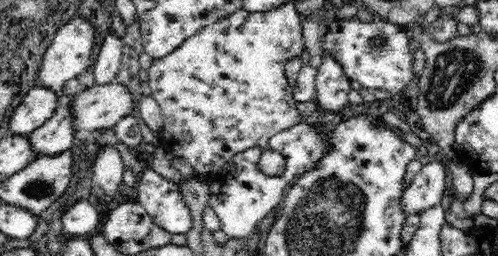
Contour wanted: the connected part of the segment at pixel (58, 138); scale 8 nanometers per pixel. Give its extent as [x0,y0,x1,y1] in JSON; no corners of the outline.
[27,94,78,157]

